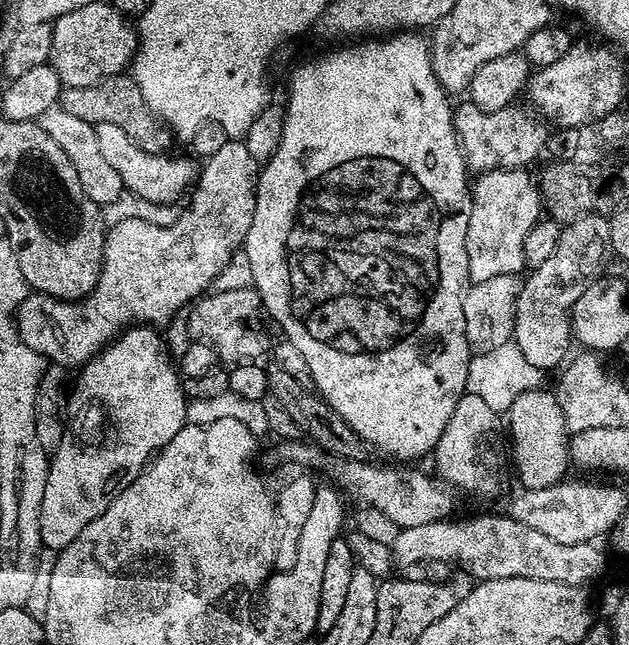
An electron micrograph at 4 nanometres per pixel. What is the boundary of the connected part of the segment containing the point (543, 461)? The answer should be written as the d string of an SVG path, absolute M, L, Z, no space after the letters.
M544 388L524 391L516 397L506 416L510 418L510 456L514 458L521 487L540 489L563 481L570 466L570 433L555 393Z

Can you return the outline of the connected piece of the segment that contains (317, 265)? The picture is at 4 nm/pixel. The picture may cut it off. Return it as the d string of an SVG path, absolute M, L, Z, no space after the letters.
M405 30L395 34L385 35L383 38L364 38L353 48L340 48L337 52L328 52L325 56L316 56L305 64L300 64L292 72L292 81L288 84L288 102L284 114L284 129L281 134L280 145L274 150L273 156L259 169L256 178L256 205L254 206L254 222L250 222L250 230L244 239L243 252L249 256L250 270L253 271L253 285L257 295L260 296L260 303L263 311L280 327L283 339L287 343L298 346L298 354L306 358L306 366L310 366L312 383L315 391L321 400L327 402L329 407L334 409L348 423L348 426L355 436L369 449L377 448L384 456L393 456L396 460L416 460L419 456L427 457L435 448L438 438L442 438L442 430L446 430L446 422L450 422L450 414L454 414L454 406L465 395L468 383L468 362L470 351L466 340L466 322L463 321L463 296L470 281L468 278L468 259L466 258L466 230L470 222L470 210L472 209L472 194L470 191L470 172L465 167L464 153L461 151L461 144L457 139L455 126L453 124L454 104L448 100L449 93L444 91L432 69L431 54L429 52L429 41L424 40L423 35L412 30Z

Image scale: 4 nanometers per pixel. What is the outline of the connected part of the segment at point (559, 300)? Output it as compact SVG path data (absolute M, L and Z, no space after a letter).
M588 213L563 225L553 254L524 278L515 306L512 340L534 366L551 370L567 359L566 354L572 347L571 308L585 290L605 273L603 270L612 259L608 221L601 213Z

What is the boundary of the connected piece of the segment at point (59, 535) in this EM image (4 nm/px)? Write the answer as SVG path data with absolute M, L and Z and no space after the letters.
M133 326L121 332L107 348L103 348L97 356L93 356L87 364L83 365L79 369L78 375L80 377L76 380L77 388L73 392L71 389L66 400L66 423L62 442L51 453L48 461L46 490L42 494L42 506L40 507L40 543L44 548L59 550L70 546L70 542L74 542L78 538L78 534L82 534L82 530L86 530L86 526L90 526L90 522L94 518L98 518L98 514L102 514L102 510L106 510L106 506L110 506L112 497L120 491L122 485L135 478L139 472L143 472L152 457L157 452L161 452L170 442L170 438L174 438L174 434L178 434L178 430L182 430L186 423L184 419L186 397L182 387L182 376L165 347L165 337L155 327Z

